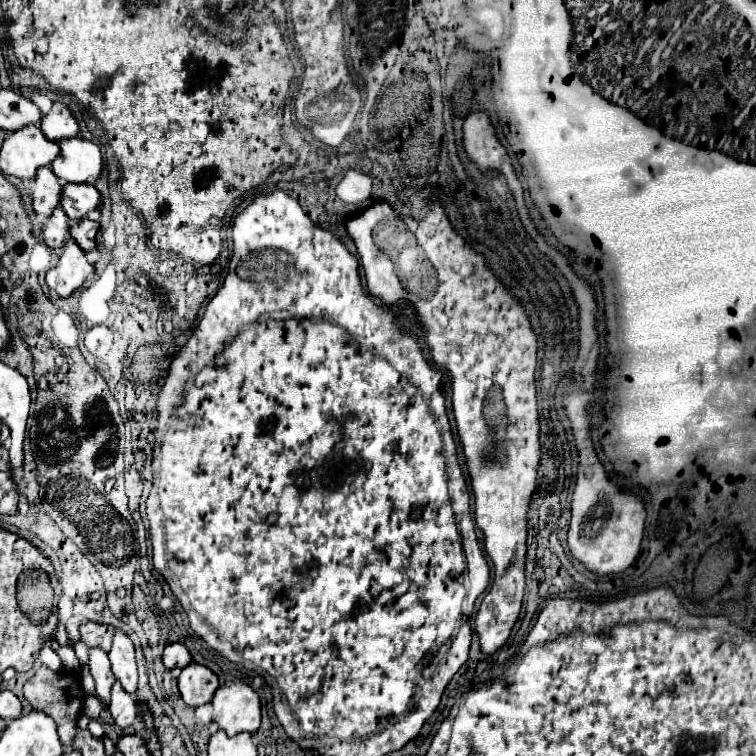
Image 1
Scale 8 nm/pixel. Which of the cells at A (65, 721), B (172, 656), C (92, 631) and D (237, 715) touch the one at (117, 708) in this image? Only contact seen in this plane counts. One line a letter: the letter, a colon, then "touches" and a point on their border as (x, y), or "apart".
A: apart
B: apart
C: apart
D: apart

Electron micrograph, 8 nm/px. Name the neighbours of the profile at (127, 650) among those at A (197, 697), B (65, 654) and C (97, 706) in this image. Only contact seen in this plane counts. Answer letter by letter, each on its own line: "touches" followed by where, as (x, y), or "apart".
A: apart
B: apart
C: apart

